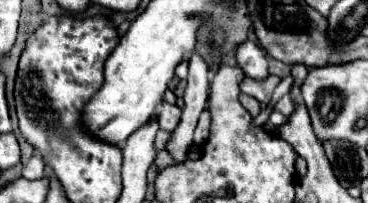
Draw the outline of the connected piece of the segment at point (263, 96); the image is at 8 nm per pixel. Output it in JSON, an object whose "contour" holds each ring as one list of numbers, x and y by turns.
{"contour":[[273,74,267,76,265,80,253,80,253,78,245,76,243,82,241,82,241,92,257,98,257,100,265,106,265,104,271,100,273,90,275,90,275,86,277,86,279,82,281,82,281,78,279,78,279,76,273,76]]}

